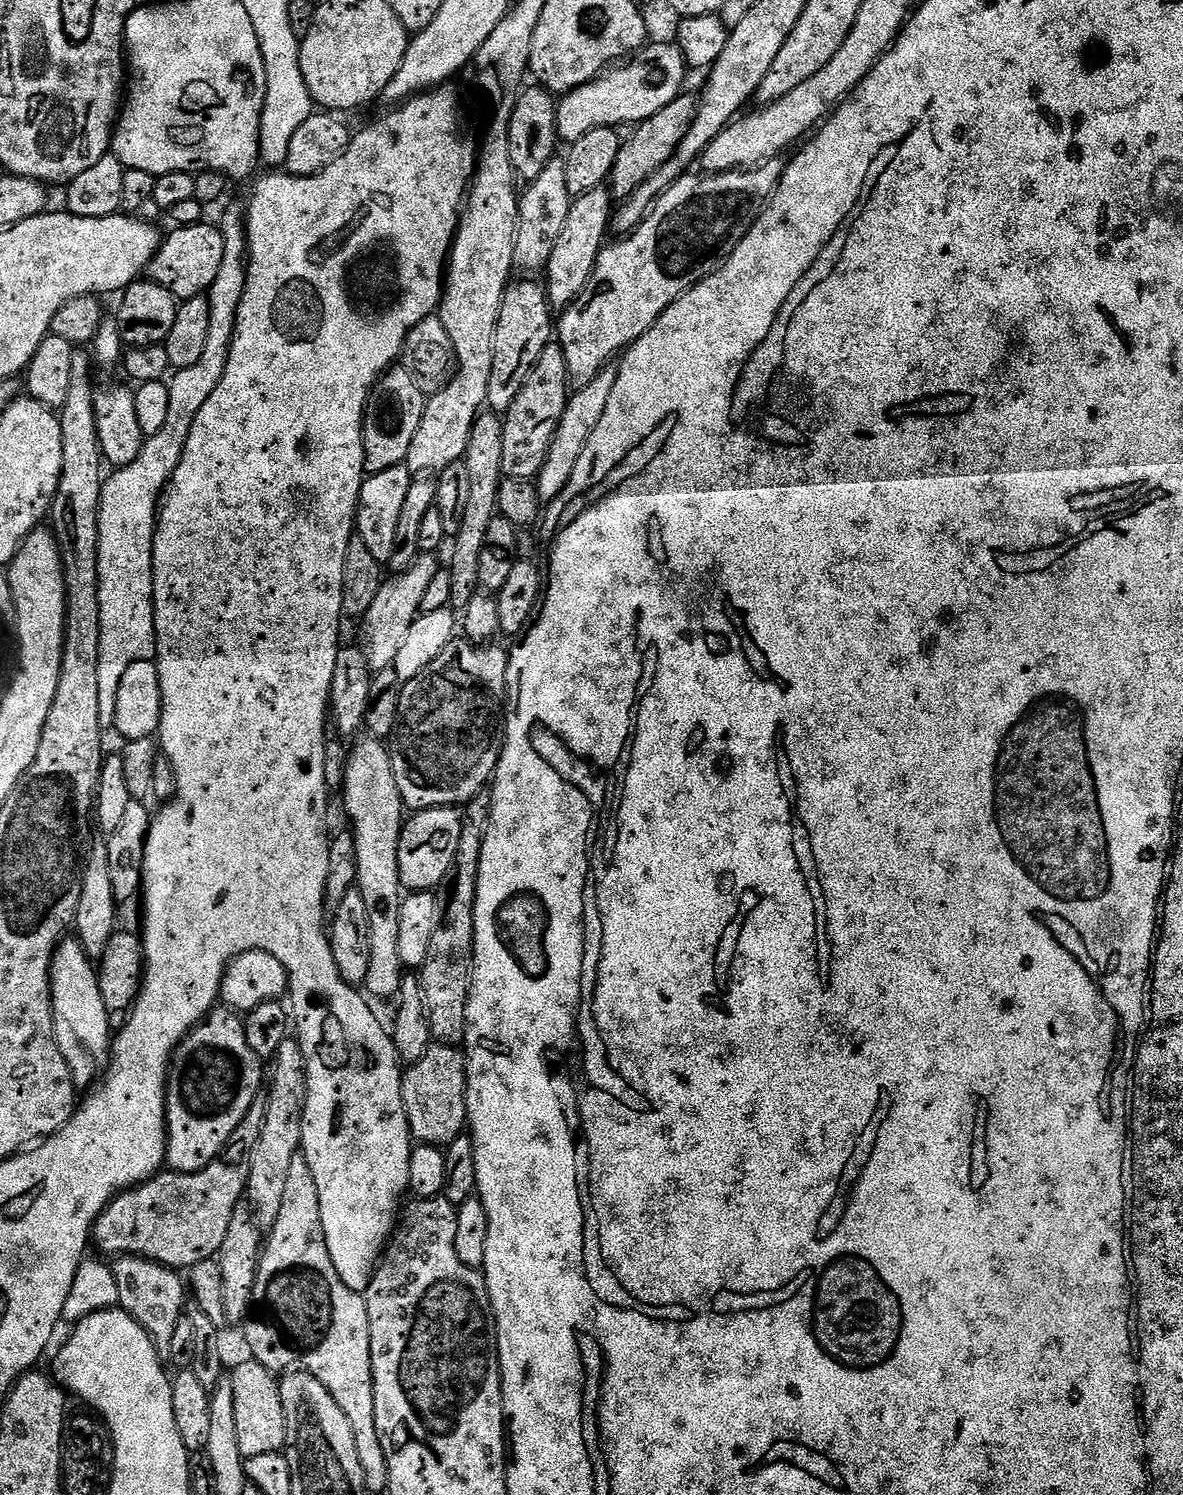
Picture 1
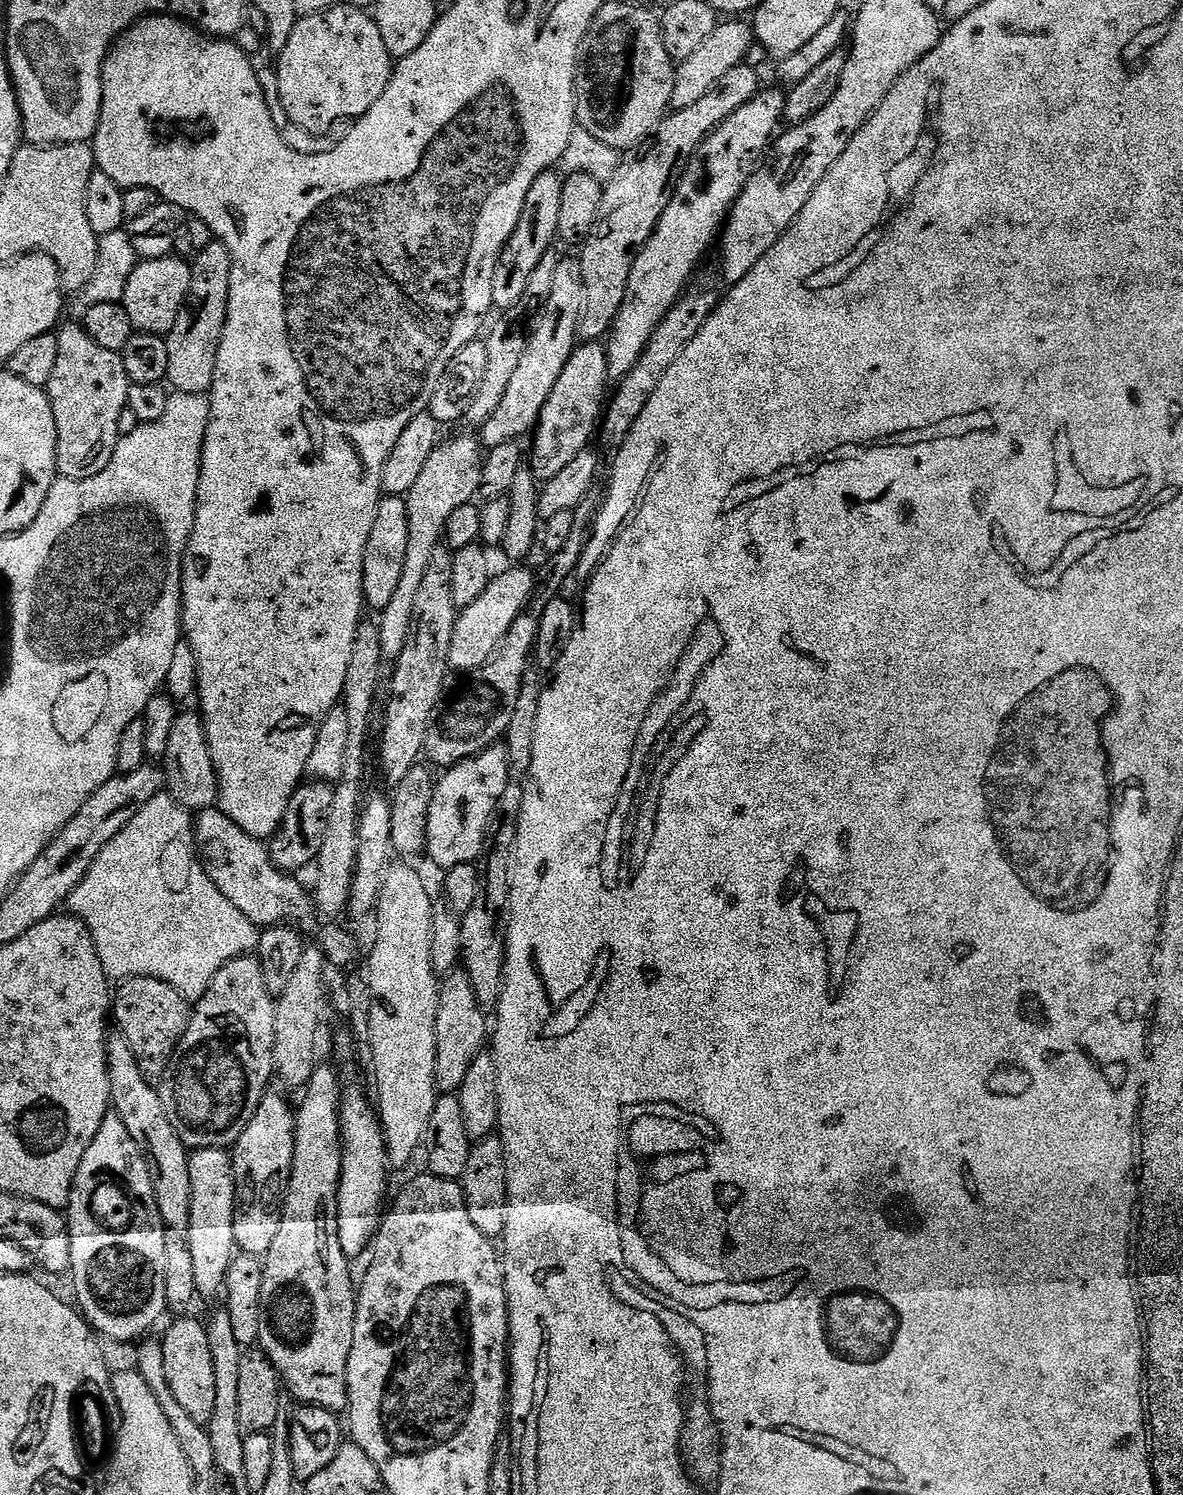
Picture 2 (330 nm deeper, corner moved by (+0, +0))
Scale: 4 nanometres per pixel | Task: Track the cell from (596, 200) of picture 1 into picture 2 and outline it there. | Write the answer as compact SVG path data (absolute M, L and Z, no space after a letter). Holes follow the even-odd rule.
M561 259L558 270L554 274L554 290L550 290L550 298L536 319L536 327L528 336L526 354L518 362L514 374L510 377L510 386L506 386L506 395L498 402L498 410L479 429L478 439L485 449L497 448L503 444L519 441L533 431L536 421L542 414L542 406L546 406L546 398L550 398L550 390L554 390L554 382L558 382L562 374L562 366L570 358L578 343L576 331L580 325L580 315L584 309L584 279L579 259Z

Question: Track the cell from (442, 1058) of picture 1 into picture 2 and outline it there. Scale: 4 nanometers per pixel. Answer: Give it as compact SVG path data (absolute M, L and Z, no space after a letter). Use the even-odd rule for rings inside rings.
M453 970L443 977L440 984L440 1001L438 1002L438 1014L436 1015L436 1061L434 1062L434 1074L436 1075L436 1087L441 1093L459 1093L462 1082L466 1082L466 1074L474 1062L474 1058L481 1055L484 1039L489 1039L490 1024L486 1021L486 1014L480 1008L478 998L474 994L474 986L470 982L470 974L463 970Z

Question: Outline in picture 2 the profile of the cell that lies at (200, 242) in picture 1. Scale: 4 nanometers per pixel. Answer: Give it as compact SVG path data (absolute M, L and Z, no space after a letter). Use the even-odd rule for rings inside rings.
M175 254L157 260L140 260L126 282L122 301L126 314L130 314L133 329L167 337L174 322L180 317L180 311L188 302L191 277L191 263Z

